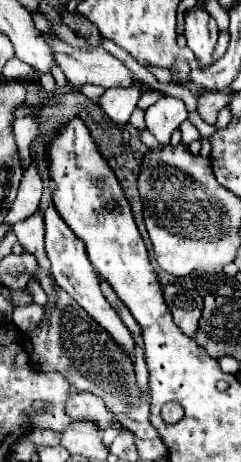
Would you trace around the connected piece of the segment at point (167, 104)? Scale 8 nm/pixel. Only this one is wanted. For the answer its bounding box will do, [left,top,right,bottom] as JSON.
[144,95,188,145]

